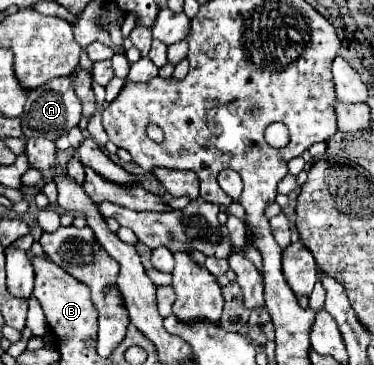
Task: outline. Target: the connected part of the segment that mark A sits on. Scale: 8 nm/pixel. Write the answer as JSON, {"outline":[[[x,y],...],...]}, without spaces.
{"outline":[[[74,74],[70,76],[62,76],[62,78],[54,78],[48,84],[36,88],[34,92],[30,92],[28,100],[26,100],[26,108],[20,116],[22,120],[22,136],[30,138],[30,136],[44,136],[50,140],[56,140],[58,136],[66,134],[72,126],[76,126],[82,118],[80,114],[80,102],[78,96],[72,88],[74,84]]]}

